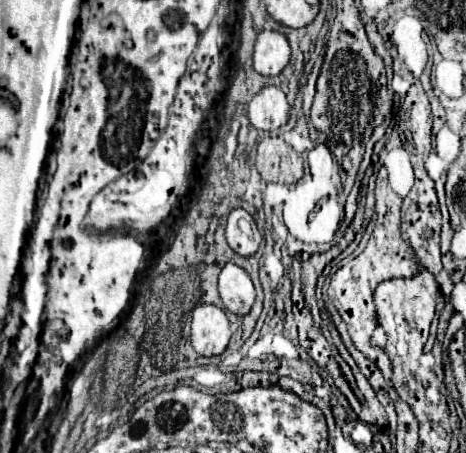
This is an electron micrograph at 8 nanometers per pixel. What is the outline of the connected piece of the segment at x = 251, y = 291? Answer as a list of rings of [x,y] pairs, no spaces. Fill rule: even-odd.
[[[227,262],[219,274],[219,294],[225,308],[237,316],[249,314],[255,302],[255,288],[249,274],[233,262]]]

